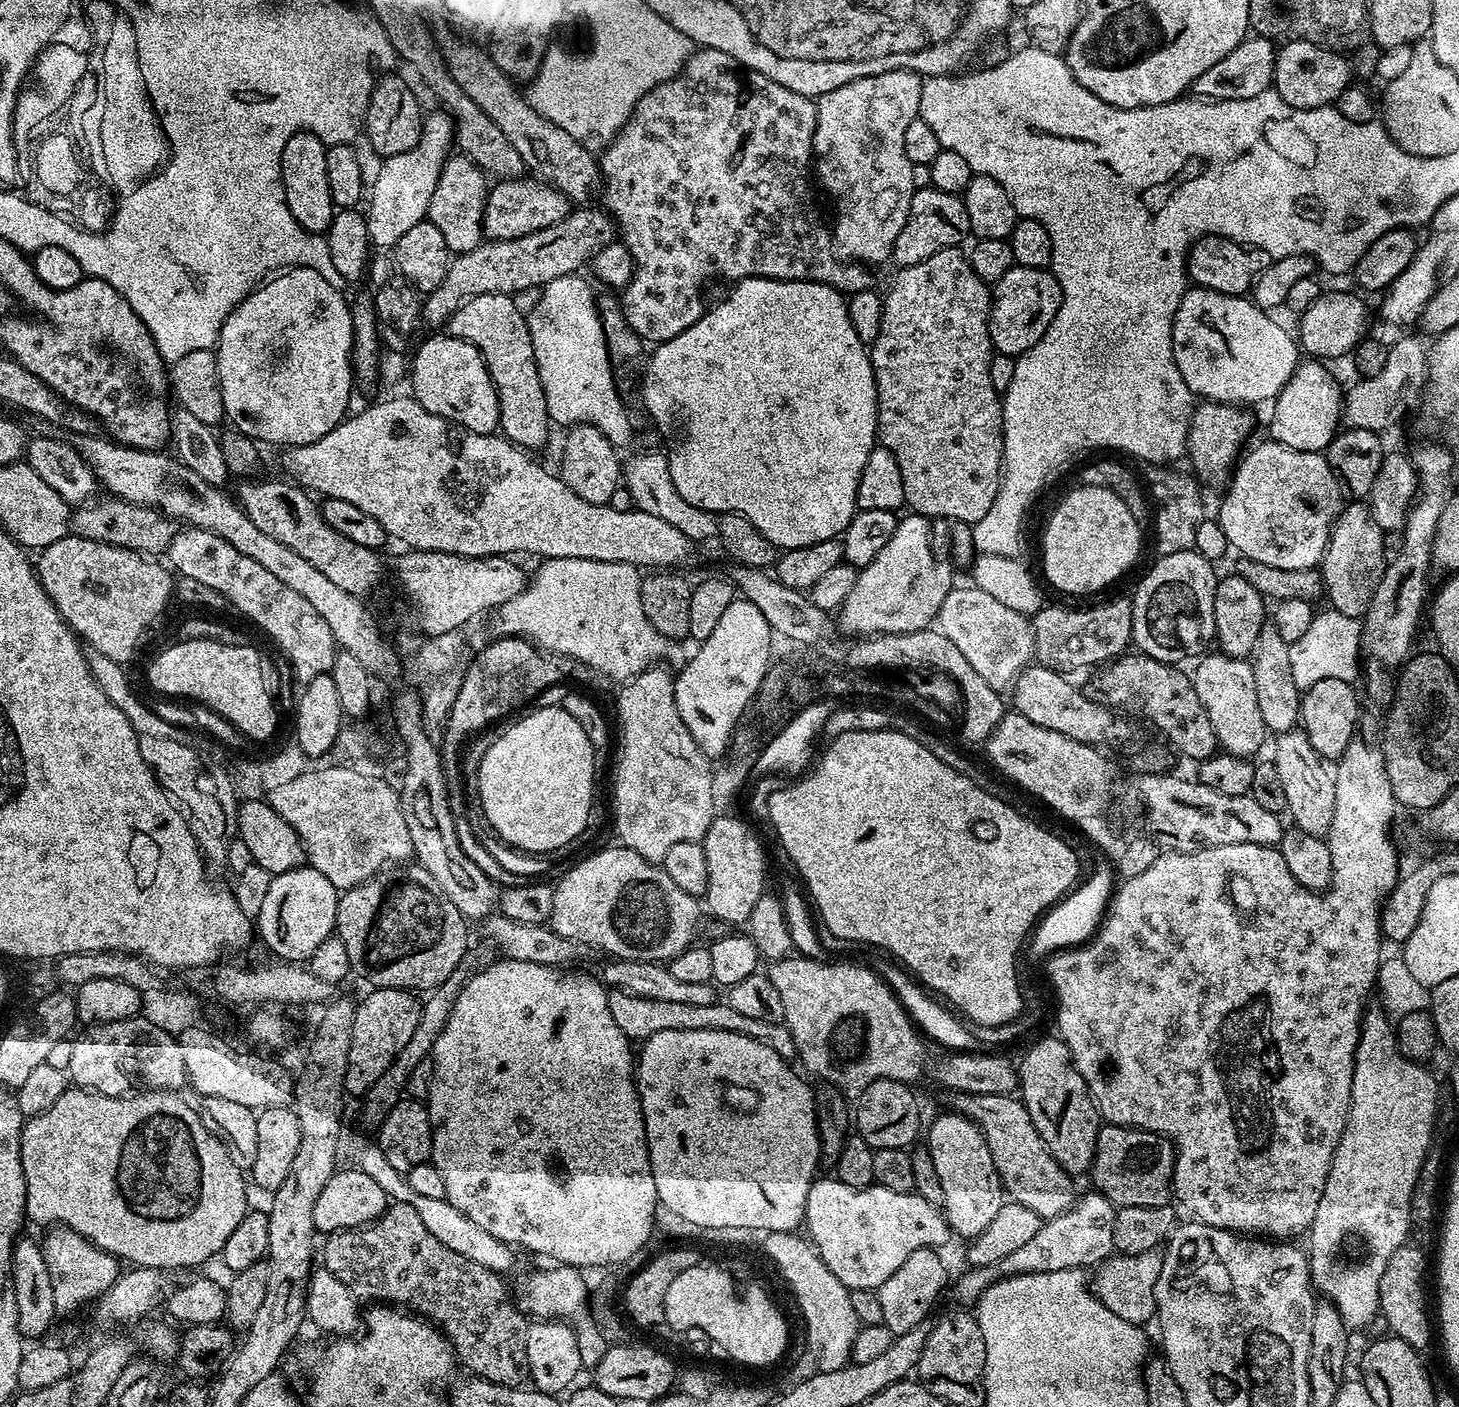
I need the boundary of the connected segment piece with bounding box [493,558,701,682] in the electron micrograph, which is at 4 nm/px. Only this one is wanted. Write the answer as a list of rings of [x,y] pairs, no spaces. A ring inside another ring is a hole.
[[[552,558],[543,559],[533,578],[527,581],[523,591],[508,603],[502,603],[493,615],[494,626],[499,635],[515,635],[532,641],[545,651],[562,653],[598,670],[611,681],[627,682],[638,673],[668,654],[667,663],[681,668],[693,659],[701,649],[700,640],[685,636],[674,647],[660,632],[654,630],[645,611],[642,610],[641,582],[643,575],[634,564],[598,562],[597,559]]]

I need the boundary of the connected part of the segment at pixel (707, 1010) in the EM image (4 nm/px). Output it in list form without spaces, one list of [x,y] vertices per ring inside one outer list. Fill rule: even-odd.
[[[612,990],[608,993],[608,1005],[618,1030],[622,1030],[622,1034],[626,1034],[630,1042],[643,1042],[654,1034],[662,1034],[662,1030],[706,1030],[709,1028],[710,1030],[730,1030],[734,1034],[746,1034],[770,1046],[770,1050],[774,1050],[786,1061],[791,1061],[796,1056],[794,1038],[783,1022],[775,1024],[774,1022],[758,1022],[758,1018],[746,1018],[746,1014],[738,1014],[738,1010],[734,1010],[734,1006],[726,1002],[717,1002],[710,1006],[690,1006],[686,1002],[658,1002],[629,992]]]

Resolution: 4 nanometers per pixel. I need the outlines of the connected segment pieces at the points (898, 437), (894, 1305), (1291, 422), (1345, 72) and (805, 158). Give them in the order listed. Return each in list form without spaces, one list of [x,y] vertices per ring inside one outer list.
[[[959,247],[938,250],[938,254],[930,254],[926,262],[901,268],[895,273],[897,276],[893,278],[888,293],[885,291],[882,296],[882,326],[878,330],[878,338],[870,345],[870,355],[876,379],[876,438],[879,447],[894,454],[898,470],[902,470],[905,505],[917,516],[930,516],[937,522],[959,522],[971,526],[985,516],[986,510],[990,510],[1000,485],[1000,474],[1004,466],[1004,409],[1001,393],[990,386],[990,362],[994,349],[988,333],[988,310],[992,306],[992,294],[989,285],[974,274],[967,255],[960,251]]]
[[[934,1248],[914,1250],[914,1254],[910,1254],[910,1258],[906,1258],[906,1262],[902,1262],[902,1266],[898,1266],[898,1270],[894,1270],[894,1274],[890,1274],[890,1278],[886,1278],[886,1282],[882,1282],[882,1286],[875,1289],[878,1303],[882,1306],[883,1324],[891,1330],[893,1337],[906,1334],[906,1330],[914,1330],[914,1326],[925,1323],[929,1319],[927,1316],[933,1315],[932,1307],[939,1302],[940,1295],[943,1292],[945,1295],[950,1284],[950,1276],[948,1280],[948,1268],[940,1255],[941,1253]]]
[[[1320,362],[1297,363],[1288,380],[1271,401],[1272,417],[1268,420],[1268,433],[1290,450],[1323,453],[1337,431],[1342,408],[1342,392],[1336,389],[1332,376]]]
[[[1289,40],[1281,43],[1274,52],[1272,84],[1274,91],[1295,108],[1322,108],[1331,105],[1352,83],[1352,64],[1344,56],[1331,52],[1324,44],[1311,44],[1305,40]]]
[[[706,48],[697,51],[685,63],[683,72],[675,76],[674,79],[668,80],[665,84],[660,84],[659,87],[647,92],[644,97],[636,104],[636,109],[632,111],[632,117],[624,123],[624,129],[615,138],[612,143],[603,149],[604,157],[600,156],[598,160],[598,172],[602,177],[602,192],[604,188],[604,204],[603,207],[609,216],[612,217],[615,227],[618,229],[618,236],[625,247],[628,248],[628,253],[633,262],[632,281],[622,289],[622,303],[621,312],[625,316],[626,322],[633,328],[633,330],[640,336],[644,342],[655,346],[657,344],[665,344],[670,338],[678,338],[678,334],[682,334],[682,330],[686,330],[690,326],[694,326],[694,322],[698,322],[700,317],[706,311],[706,303],[704,304],[704,283],[707,280],[716,280],[721,276],[727,282],[735,282],[738,280],[745,280],[751,276],[761,276],[762,278],[770,278],[771,280],[809,280],[810,282],[818,282],[819,284],[828,284],[831,288],[837,288],[839,292],[851,294],[854,292],[867,292],[872,280],[872,276],[867,267],[863,263],[845,262],[839,258],[836,249],[833,247],[833,233],[830,231],[829,225],[824,225],[820,221],[820,212],[816,209],[816,200],[812,197],[812,184],[814,188],[814,180],[810,173],[814,168],[814,153],[812,151],[812,139],[814,138],[814,130],[816,129],[816,100],[811,96],[803,96],[794,90],[790,90],[786,86],[782,86],[778,82],[774,82],[770,78],[766,78],[761,72],[753,72],[750,68],[745,68],[736,63],[732,57],[727,56],[725,52],[719,52],[713,48]]]

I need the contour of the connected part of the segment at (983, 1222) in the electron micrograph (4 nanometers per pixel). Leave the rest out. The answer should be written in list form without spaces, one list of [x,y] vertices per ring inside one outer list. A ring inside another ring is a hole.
[[[954,1111],[945,1113],[929,1128],[927,1125],[926,1147],[930,1158],[934,1158],[934,1167],[938,1169],[938,1178],[942,1182],[944,1219],[955,1235],[957,1232],[960,1236],[971,1238],[982,1234],[982,1230],[990,1226],[990,1218],[997,1216],[1006,1202],[1006,1193],[980,1125]]]

